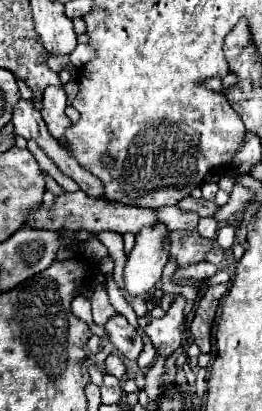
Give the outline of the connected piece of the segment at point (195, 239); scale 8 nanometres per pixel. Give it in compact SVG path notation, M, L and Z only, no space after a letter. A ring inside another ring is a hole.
M175 230L169 232L171 256L179 262L179 268L187 268L195 262L205 260L205 254L213 248L213 240L199 236L197 230Z

